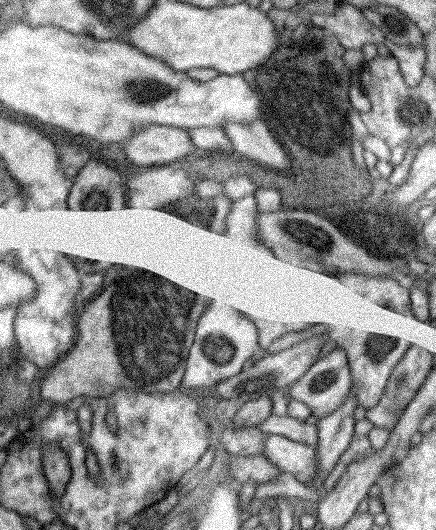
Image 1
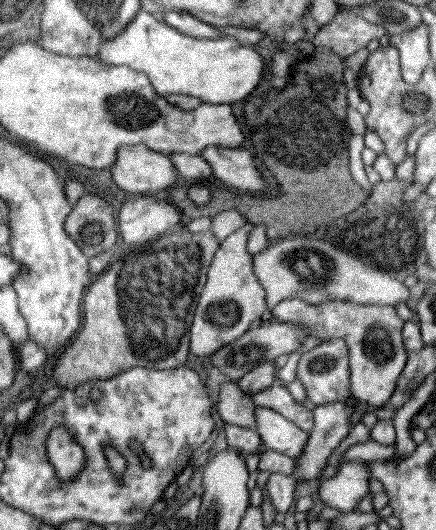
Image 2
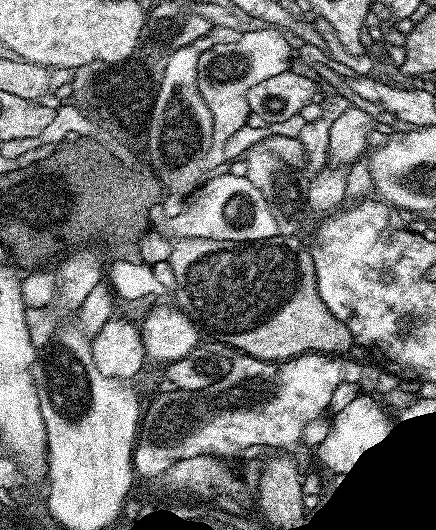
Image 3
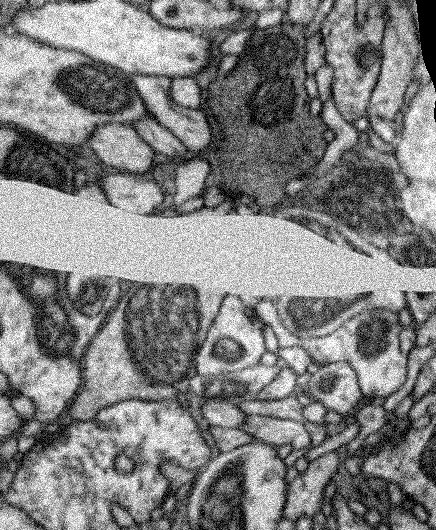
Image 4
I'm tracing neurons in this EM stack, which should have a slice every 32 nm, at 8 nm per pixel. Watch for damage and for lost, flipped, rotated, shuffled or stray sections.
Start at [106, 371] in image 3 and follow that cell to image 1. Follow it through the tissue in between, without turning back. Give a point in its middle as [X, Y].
[159, 145]

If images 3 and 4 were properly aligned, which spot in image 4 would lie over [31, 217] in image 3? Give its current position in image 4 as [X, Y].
[259, 93]

